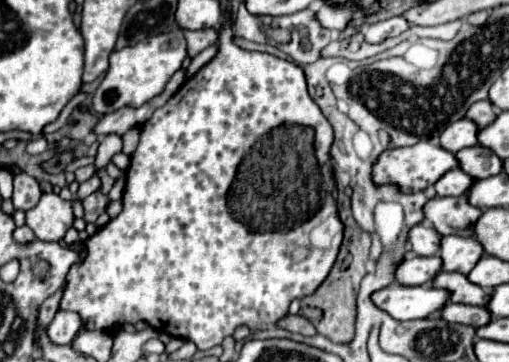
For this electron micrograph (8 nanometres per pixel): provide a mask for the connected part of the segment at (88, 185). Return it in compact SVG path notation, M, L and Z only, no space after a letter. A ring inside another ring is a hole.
M94 175L92 179L88 179L88 181L84 181L84 183L80 185L80 189L78 189L78 193L76 193L76 199L82 201L84 197L88 197L90 193L94 193L94 191L98 191L98 189L100 189L100 179Z

